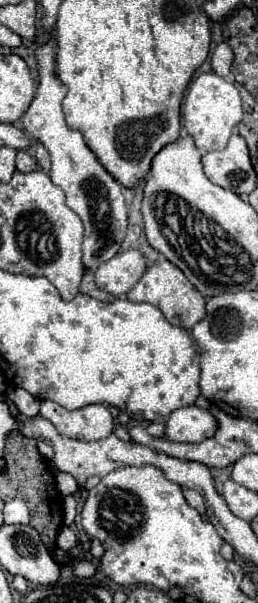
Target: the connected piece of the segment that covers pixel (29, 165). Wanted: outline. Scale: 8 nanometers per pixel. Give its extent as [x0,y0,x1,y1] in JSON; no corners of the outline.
[17,151,37,173]

